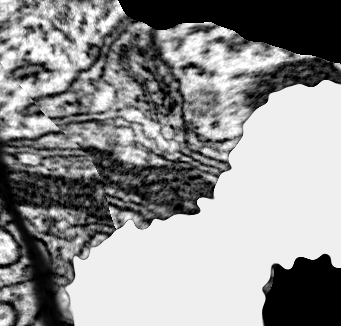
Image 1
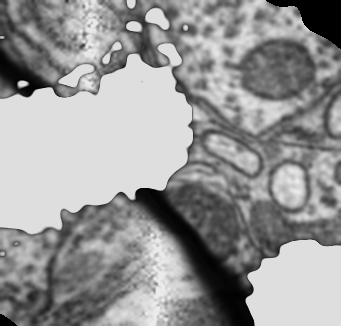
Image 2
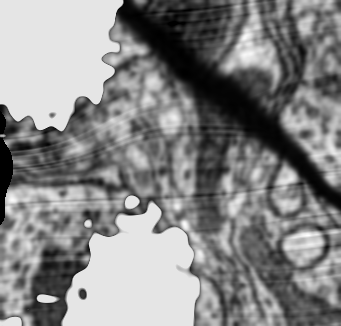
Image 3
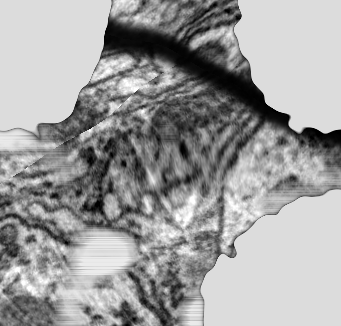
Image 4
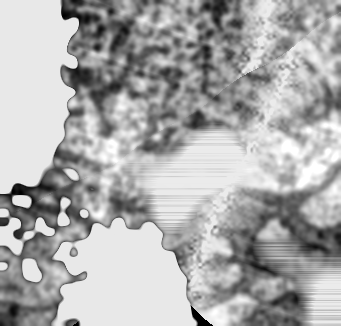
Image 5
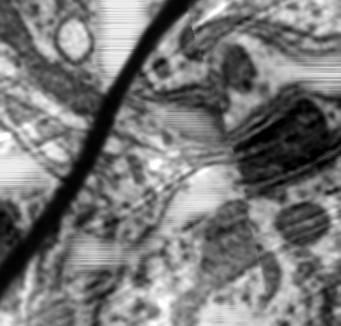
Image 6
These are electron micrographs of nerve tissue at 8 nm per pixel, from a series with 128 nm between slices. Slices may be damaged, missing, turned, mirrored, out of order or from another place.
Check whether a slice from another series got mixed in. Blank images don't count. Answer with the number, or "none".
5

